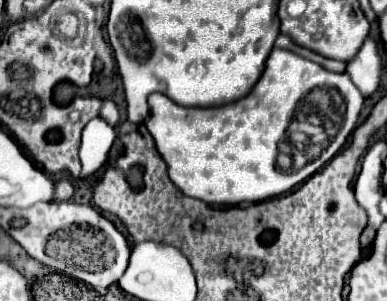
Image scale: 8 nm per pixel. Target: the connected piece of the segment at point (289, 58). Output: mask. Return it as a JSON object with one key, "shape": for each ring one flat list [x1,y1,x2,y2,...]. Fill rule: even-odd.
{"shape":[[273,48,259,84,255,84,255,88,245,98,215,108,183,108,169,100,165,94,155,92,149,96,149,118,146,118,144,124,149,132,153,132,157,150,167,162,169,178,185,196,203,200,207,204,253,204,289,192,311,174,315,174,323,164,327,164,341,151,347,136,353,132,361,106,363,96,347,74,329,72,289,50],[323,86,341,92,339,96,345,98,343,104,346,103,346,111,341,116,341,122,337,122,337,130,335,124,331,124,331,134,325,136,325,148,329,144,331,146,327,150,319,148,319,152,313,152,313,156,309,156,309,162,313,160,311,164,305,162,299,168,287,170,277,162,279,144,281,140,287,140,285,130,289,122,293,122,297,104,309,92],[339,132,341,140,337,140],[277,170,287,174,279,174]]}

